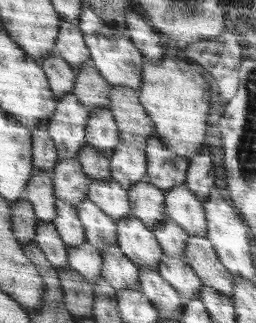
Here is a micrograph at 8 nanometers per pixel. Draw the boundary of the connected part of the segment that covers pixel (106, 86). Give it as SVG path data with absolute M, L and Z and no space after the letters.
M93 63L83 64L78 68L74 93L91 111L103 108L111 109L112 83L100 72Z

